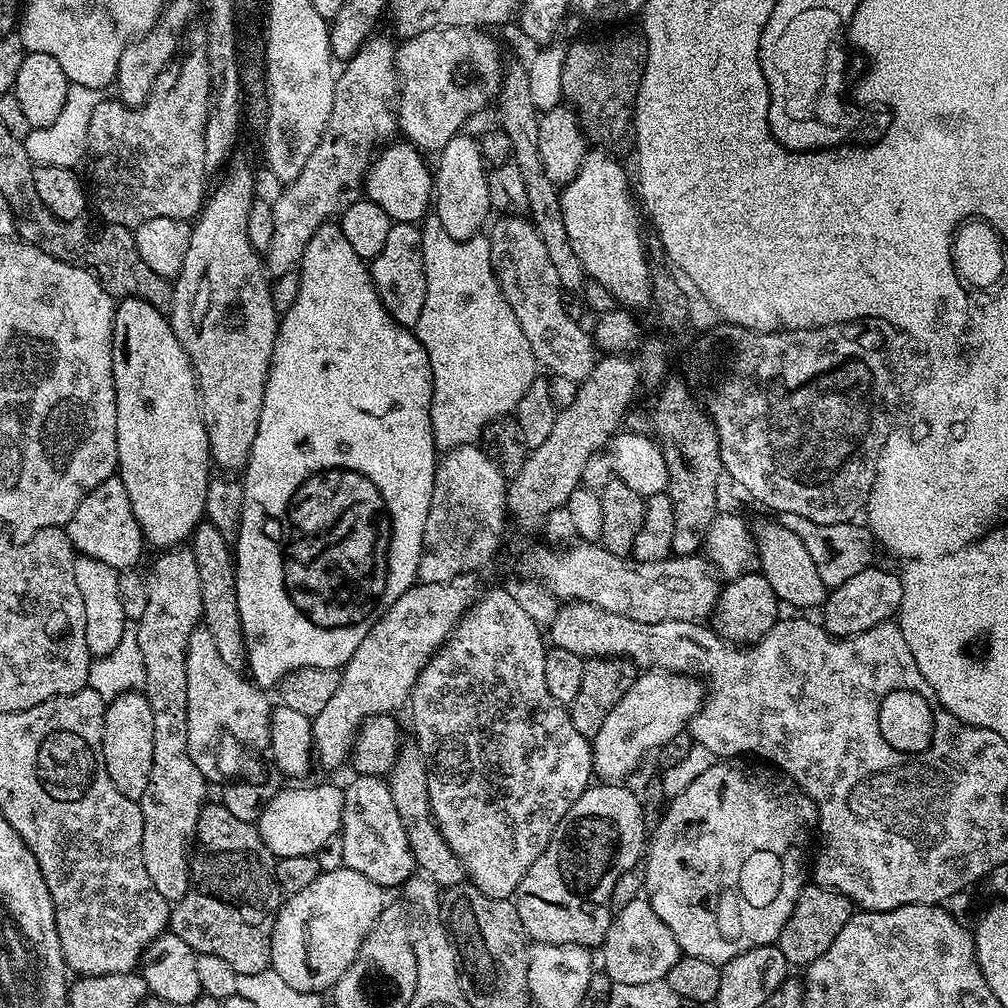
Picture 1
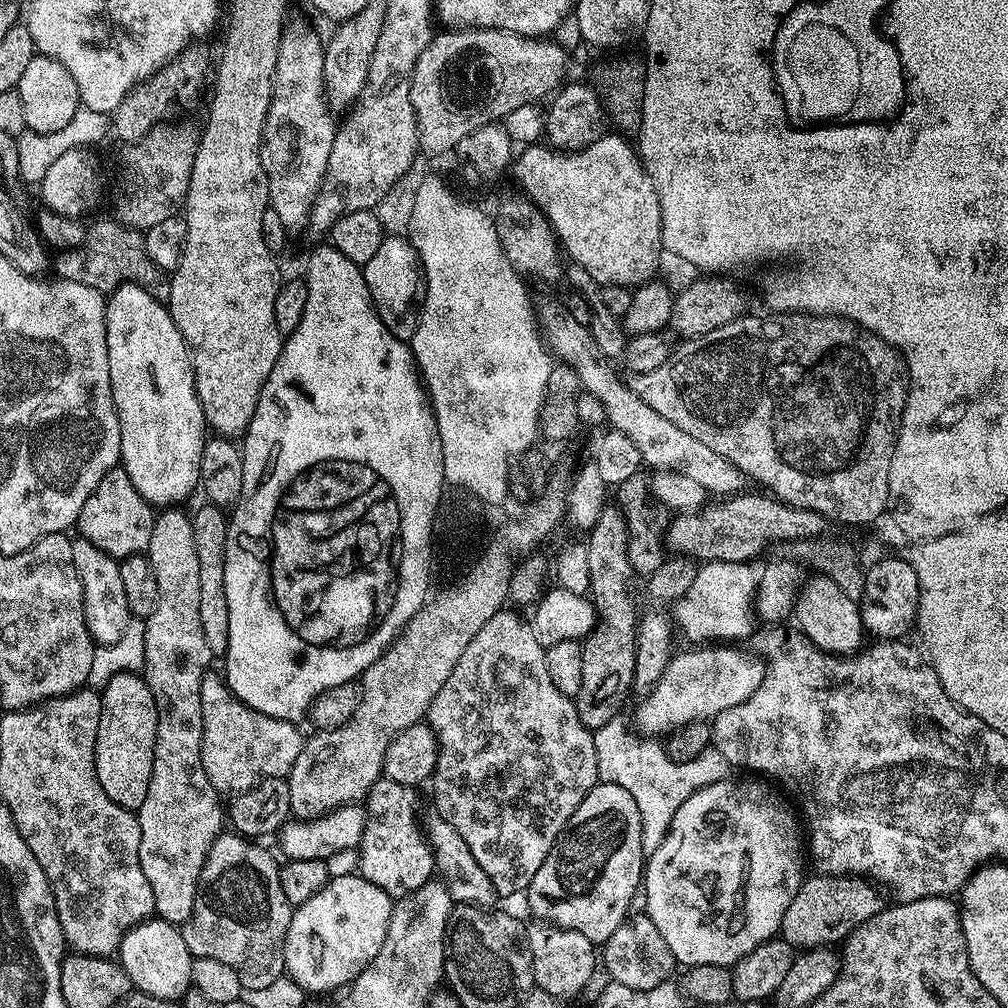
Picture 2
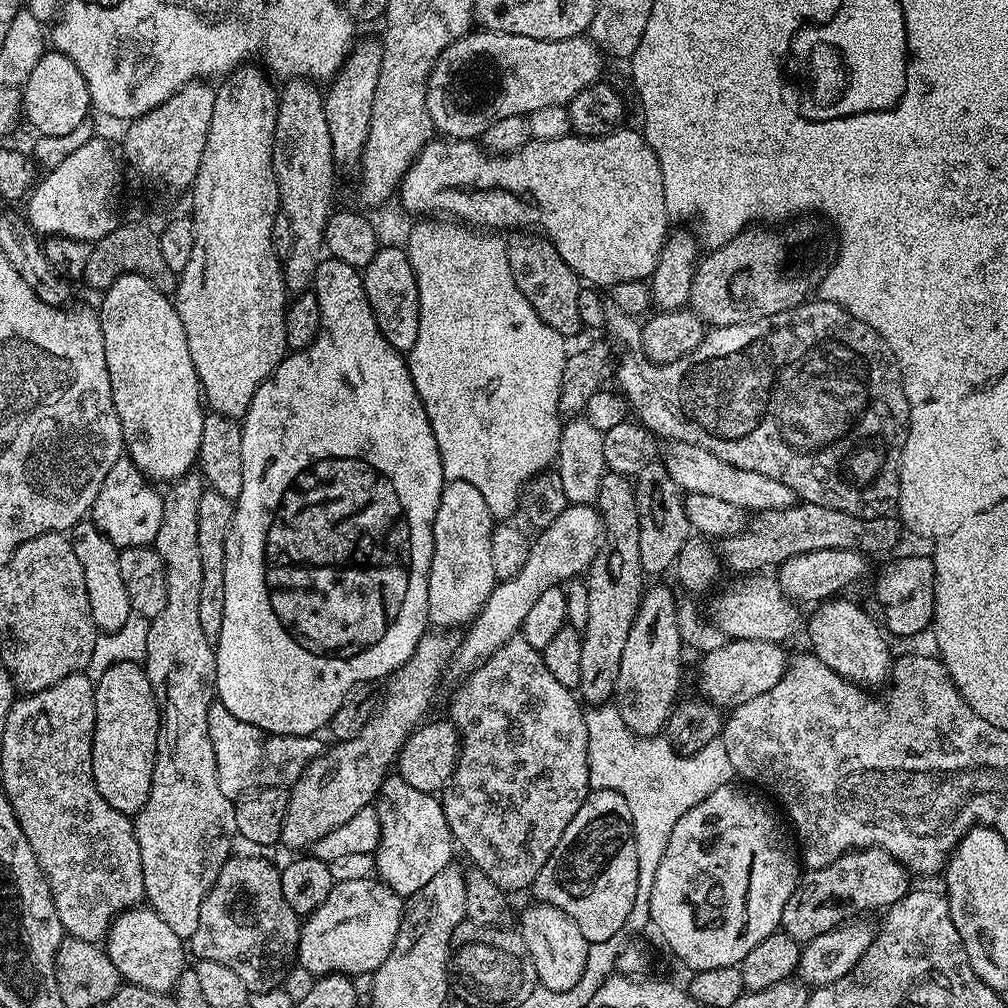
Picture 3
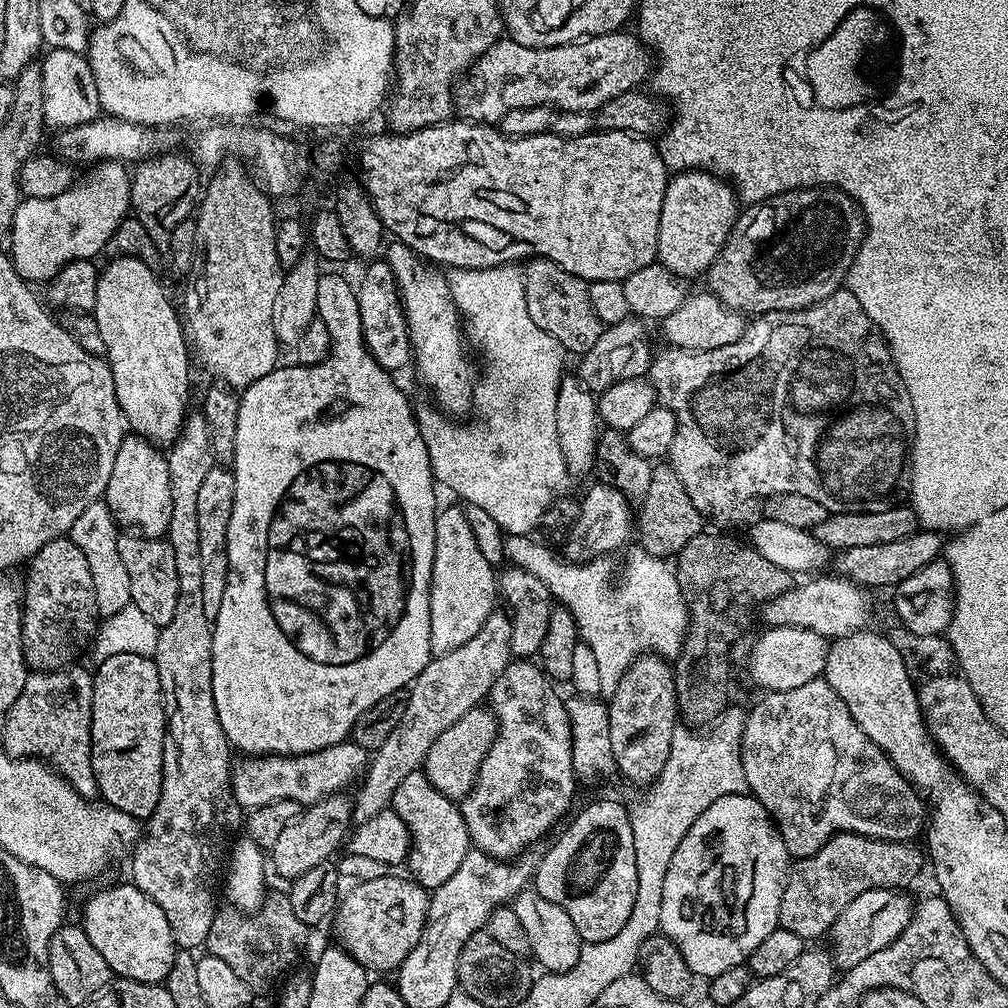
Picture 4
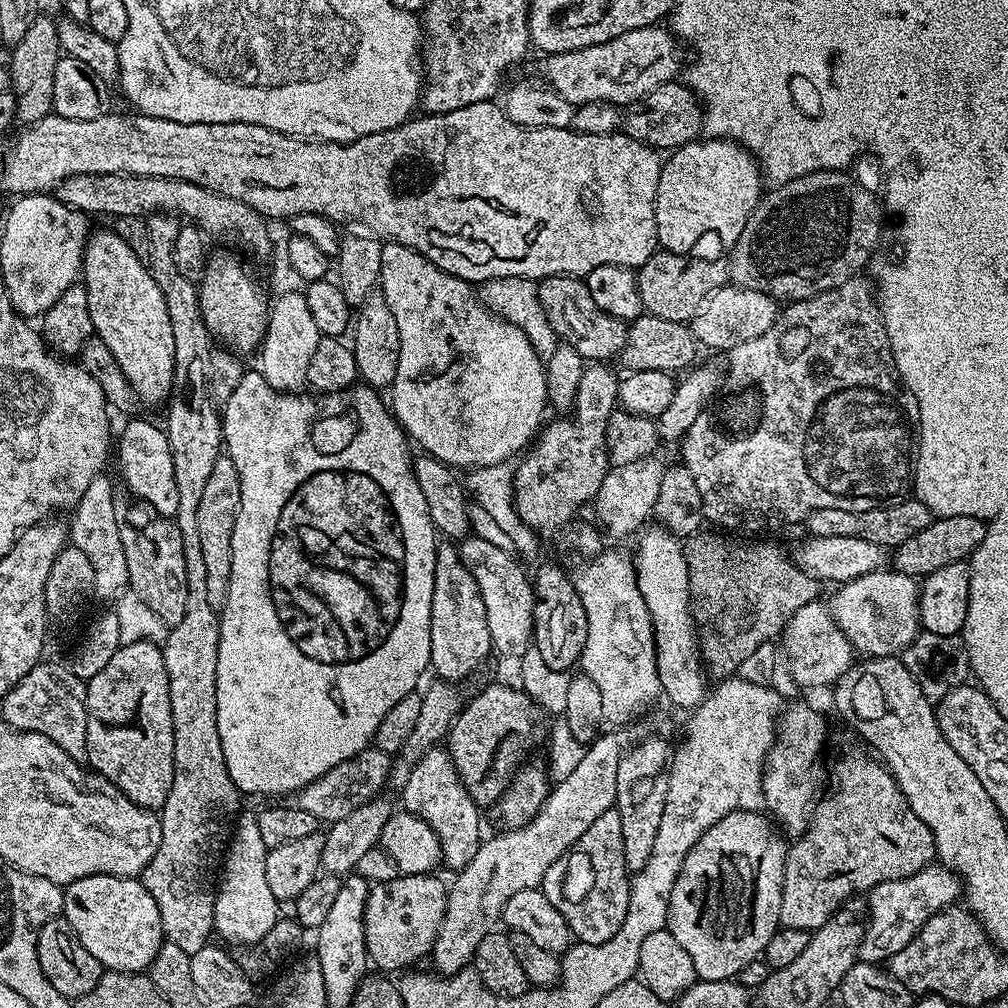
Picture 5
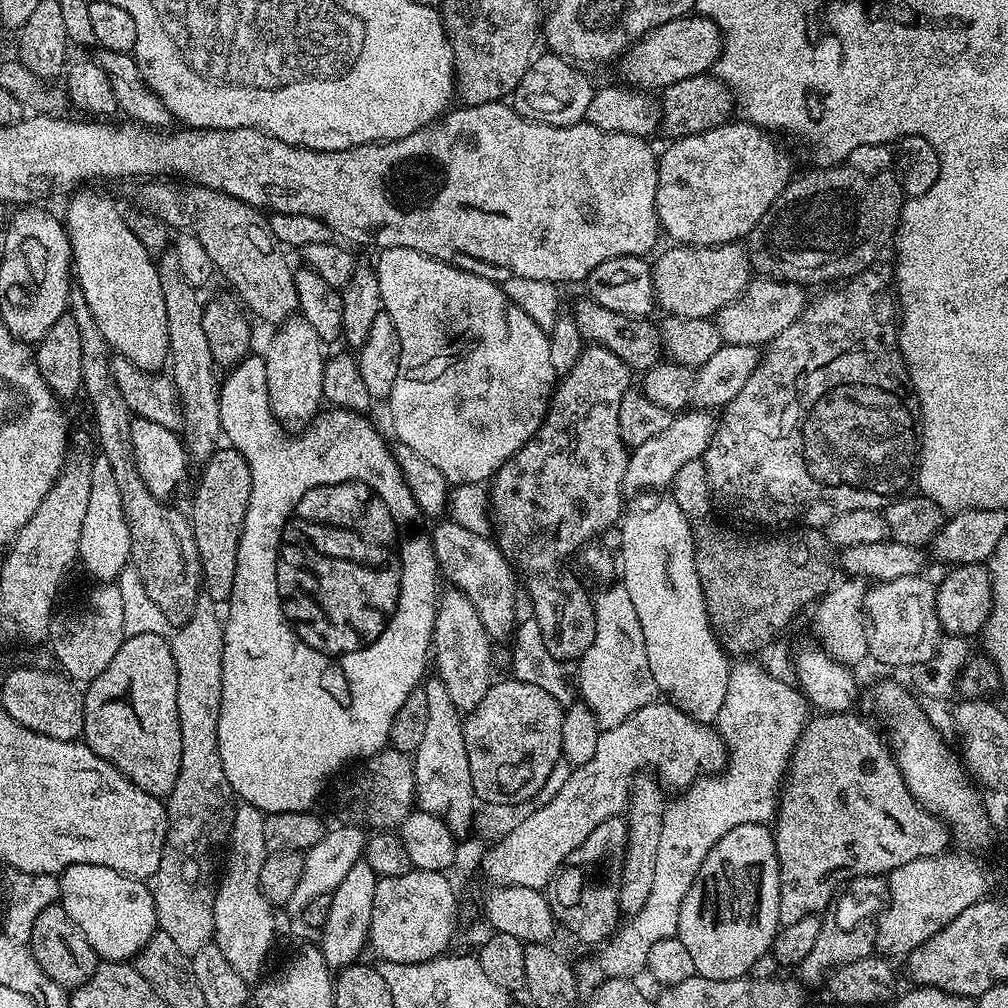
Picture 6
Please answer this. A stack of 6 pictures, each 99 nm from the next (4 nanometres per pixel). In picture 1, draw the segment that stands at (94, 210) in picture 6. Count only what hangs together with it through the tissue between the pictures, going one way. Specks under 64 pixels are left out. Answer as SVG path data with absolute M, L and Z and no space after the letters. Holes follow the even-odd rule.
M150 302L117 303L112 331L112 377L116 391L116 462L120 481L126 486L126 494L130 494L130 510L134 510L134 518L138 518L138 526L151 547L153 544L156 550L167 550L183 545L205 519L212 451L208 449L196 372L174 334L171 319L154 310Z

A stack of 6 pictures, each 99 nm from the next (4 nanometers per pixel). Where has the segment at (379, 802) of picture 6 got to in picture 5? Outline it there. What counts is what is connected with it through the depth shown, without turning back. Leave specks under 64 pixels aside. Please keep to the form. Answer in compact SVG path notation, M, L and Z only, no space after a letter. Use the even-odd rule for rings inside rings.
M374 746L362 749L354 758L334 766L322 778L310 782L305 788L301 788L294 796L294 807L298 810L306 810L314 814L317 822L331 822L344 820L350 810L362 806L367 800L375 800L380 792L389 783L392 774L393 757L387 752L378 750Z

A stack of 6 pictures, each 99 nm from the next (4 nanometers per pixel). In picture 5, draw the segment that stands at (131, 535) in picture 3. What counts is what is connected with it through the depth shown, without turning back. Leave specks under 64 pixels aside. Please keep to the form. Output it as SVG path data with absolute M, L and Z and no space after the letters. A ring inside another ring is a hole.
M132 420L118 432L118 448L120 444L120 472L124 475L123 487L127 488L137 500L150 502L158 514L172 518L178 510L178 482L174 482L174 458L170 454L168 433L163 427L151 424L148 420Z

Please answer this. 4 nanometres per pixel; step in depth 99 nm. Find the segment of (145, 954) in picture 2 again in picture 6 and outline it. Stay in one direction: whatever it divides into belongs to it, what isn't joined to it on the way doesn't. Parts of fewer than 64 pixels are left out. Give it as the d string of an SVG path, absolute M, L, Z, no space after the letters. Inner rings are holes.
M75 864L59 873L58 883L60 907L74 918L74 926L86 934L86 942L90 942L101 961L131 961L158 930L152 890L145 881L106 866Z

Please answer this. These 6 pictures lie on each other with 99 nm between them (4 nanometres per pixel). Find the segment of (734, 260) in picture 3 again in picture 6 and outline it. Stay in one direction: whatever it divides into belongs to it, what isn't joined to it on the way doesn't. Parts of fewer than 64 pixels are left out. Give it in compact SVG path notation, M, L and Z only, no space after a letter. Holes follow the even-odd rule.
M816 166L813 172L808 172L805 176L797 175L788 181L788 185L782 190L782 194L770 206L770 210L766 210L766 214L762 214L762 218L752 227L752 232L746 237L746 247L749 253L749 260L753 269L761 277L769 280L787 280L790 284L798 284L801 286L809 286L808 284L828 284L833 282L847 282L859 272L865 272L867 268L873 267L877 263L876 259L880 256L880 251L884 247L893 243L896 235L896 226L900 223L900 191L896 192L896 188L892 188L892 184L874 184L871 181L867 171L861 170L859 167L844 168L845 166Z

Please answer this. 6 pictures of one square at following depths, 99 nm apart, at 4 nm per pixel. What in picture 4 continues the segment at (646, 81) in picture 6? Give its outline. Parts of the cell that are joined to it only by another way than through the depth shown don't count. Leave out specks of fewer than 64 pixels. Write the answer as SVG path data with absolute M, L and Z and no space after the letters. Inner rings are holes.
M603 32L601 36L585 36L573 44L563 44L553 48L531 48L522 46L517 40L501 38L490 45L481 56L455 81L452 89L452 102L455 111L463 119L475 120L478 124L499 125L500 119L510 110L530 106L551 106L562 112L595 113L606 102L622 94L633 91L640 83L647 81L654 60L639 35L618 32Z

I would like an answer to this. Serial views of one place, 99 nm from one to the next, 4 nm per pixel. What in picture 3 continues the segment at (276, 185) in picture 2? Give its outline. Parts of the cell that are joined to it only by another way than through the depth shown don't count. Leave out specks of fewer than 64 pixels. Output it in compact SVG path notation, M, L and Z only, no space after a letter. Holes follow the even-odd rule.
M292 78L285 84L288 85L278 92L272 165L278 182L280 212L290 218L292 235L290 254L282 260L284 286L295 294L313 287L325 251L324 227L334 208L331 204L334 161L321 89L316 89L319 87L308 78Z

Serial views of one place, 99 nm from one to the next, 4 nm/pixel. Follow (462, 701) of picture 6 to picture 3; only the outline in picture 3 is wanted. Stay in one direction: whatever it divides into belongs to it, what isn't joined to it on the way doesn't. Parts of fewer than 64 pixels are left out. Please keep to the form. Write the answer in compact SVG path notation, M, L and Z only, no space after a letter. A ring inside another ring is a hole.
M450 480L445 483L435 511L432 527L432 556L427 582L427 604L429 621L438 628L465 625L475 619L476 609L476 496L481 493L470 482Z

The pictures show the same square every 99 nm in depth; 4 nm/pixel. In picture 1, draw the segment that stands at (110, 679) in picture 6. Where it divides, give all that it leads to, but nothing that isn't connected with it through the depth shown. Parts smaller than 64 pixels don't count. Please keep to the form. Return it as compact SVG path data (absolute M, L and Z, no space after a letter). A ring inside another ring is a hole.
M143 691L127 692L107 701L102 726L102 754L110 782L114 782L126 798L138 802L142 794L146 794L146 782L150 782L150 766L154 762L154 714Z

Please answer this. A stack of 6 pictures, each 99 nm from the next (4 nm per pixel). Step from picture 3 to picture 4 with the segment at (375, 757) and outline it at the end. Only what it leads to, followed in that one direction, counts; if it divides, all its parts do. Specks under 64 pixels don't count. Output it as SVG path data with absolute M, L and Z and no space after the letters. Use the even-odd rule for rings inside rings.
M344 794L329 796L326 800L307 805L296 819L288 823L286 830L282 830L278 842L274 842L274 846L270 849L271 867L273 864L277 874L285 882L291 882L306 874L306 870L319 864L329 863L341 851L349 835L348 824L353 823L353 807L353 801L349 797L347 800Z

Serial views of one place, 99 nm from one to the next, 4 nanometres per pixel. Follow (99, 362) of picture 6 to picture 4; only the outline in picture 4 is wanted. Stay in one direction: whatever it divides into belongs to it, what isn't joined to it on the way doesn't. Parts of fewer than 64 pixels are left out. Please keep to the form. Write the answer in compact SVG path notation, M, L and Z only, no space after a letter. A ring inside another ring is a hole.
M139 534L117 535L118 555L126 566L130 577L130 598L132 604L150 618L159 628L164 628L174 609L178 606L178 569L174 562L174 550L166 538L150 538Z

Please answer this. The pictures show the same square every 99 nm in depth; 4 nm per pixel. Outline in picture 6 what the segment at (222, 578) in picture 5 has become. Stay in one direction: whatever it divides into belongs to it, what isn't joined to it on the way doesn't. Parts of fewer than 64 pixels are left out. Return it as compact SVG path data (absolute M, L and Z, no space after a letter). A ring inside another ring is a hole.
M231 446L217 447L210 459L203 461L200 481L196 484L196 493L192 496L192 512L190 523L194 542L198 546L200 559L200 574L202 588L212 600L231 601L234 590L234 570L238 570L238 546L242 538L242 526L246 518L246 506L250 502L250 470L246 458L242 458L240 451Z

